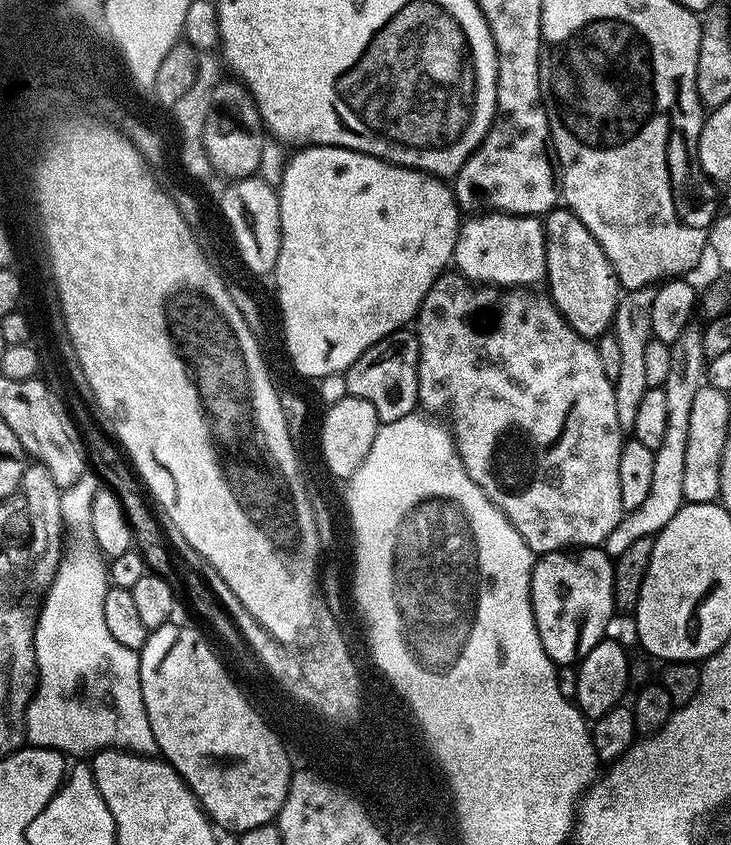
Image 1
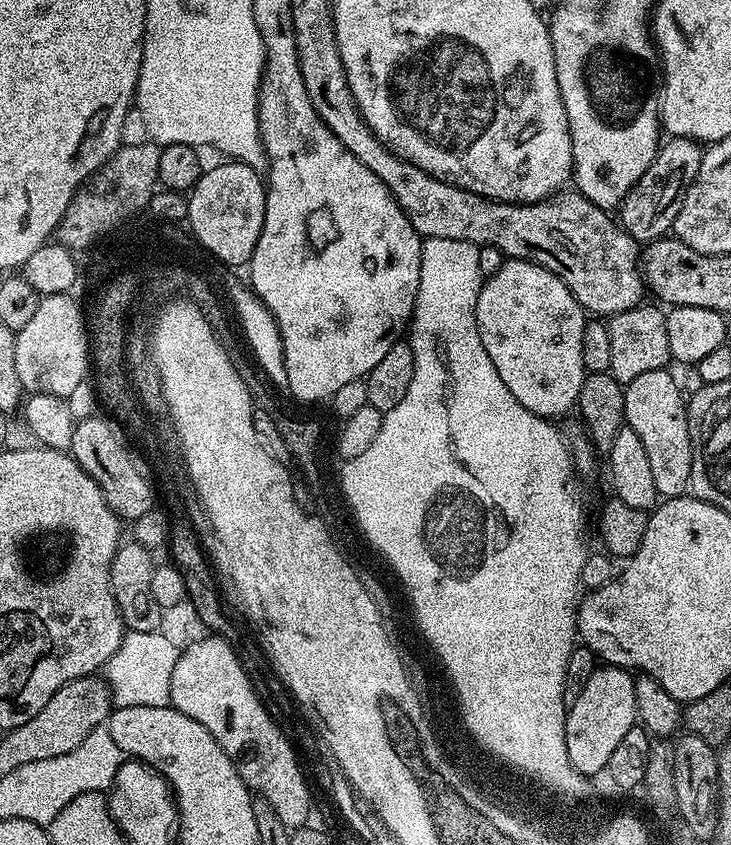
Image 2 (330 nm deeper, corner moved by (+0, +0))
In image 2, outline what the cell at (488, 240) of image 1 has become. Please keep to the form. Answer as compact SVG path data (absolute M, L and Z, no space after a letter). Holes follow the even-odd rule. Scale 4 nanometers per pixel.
M505 259L504 265L480 285L476 321L482 346L486 346L490 362L494 362L494 370L498 370L502 382L506 382L506 390L510 390L526 410L535 416L557 418L577 407L586 375L582 362L586 313L572 291L553 272L529 260Z

